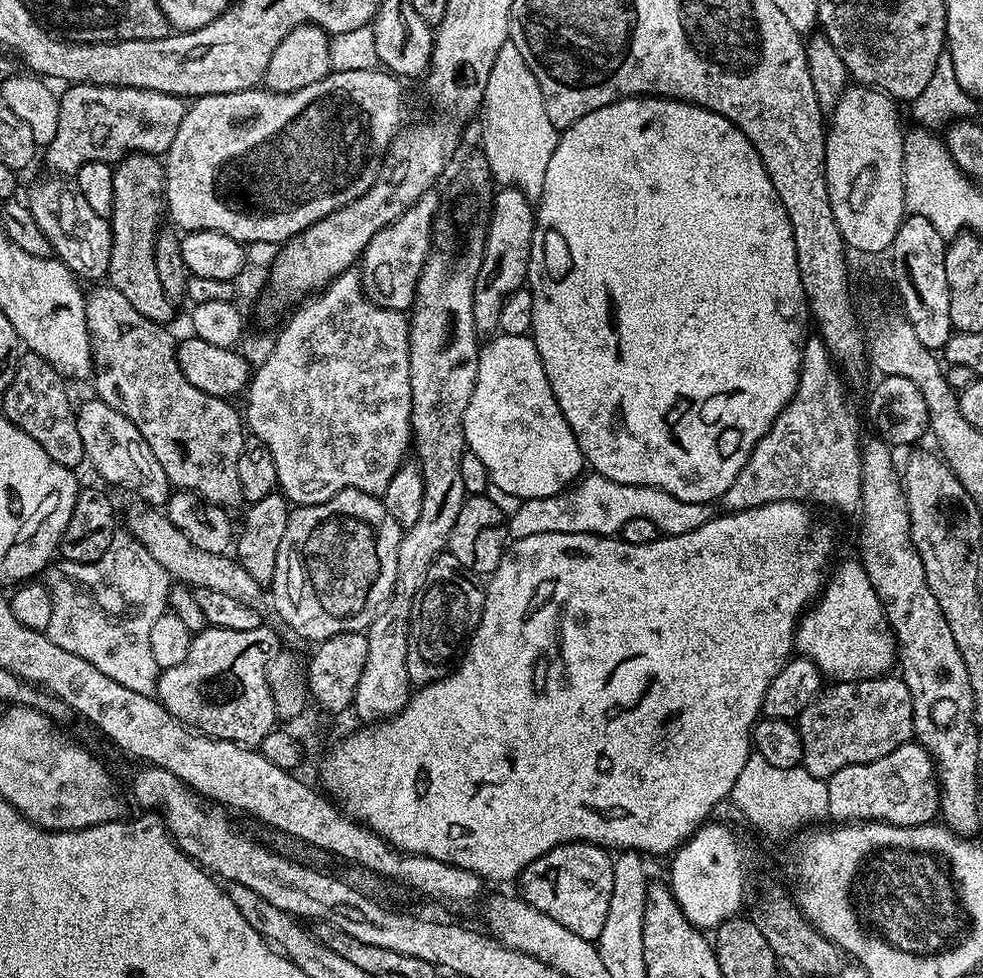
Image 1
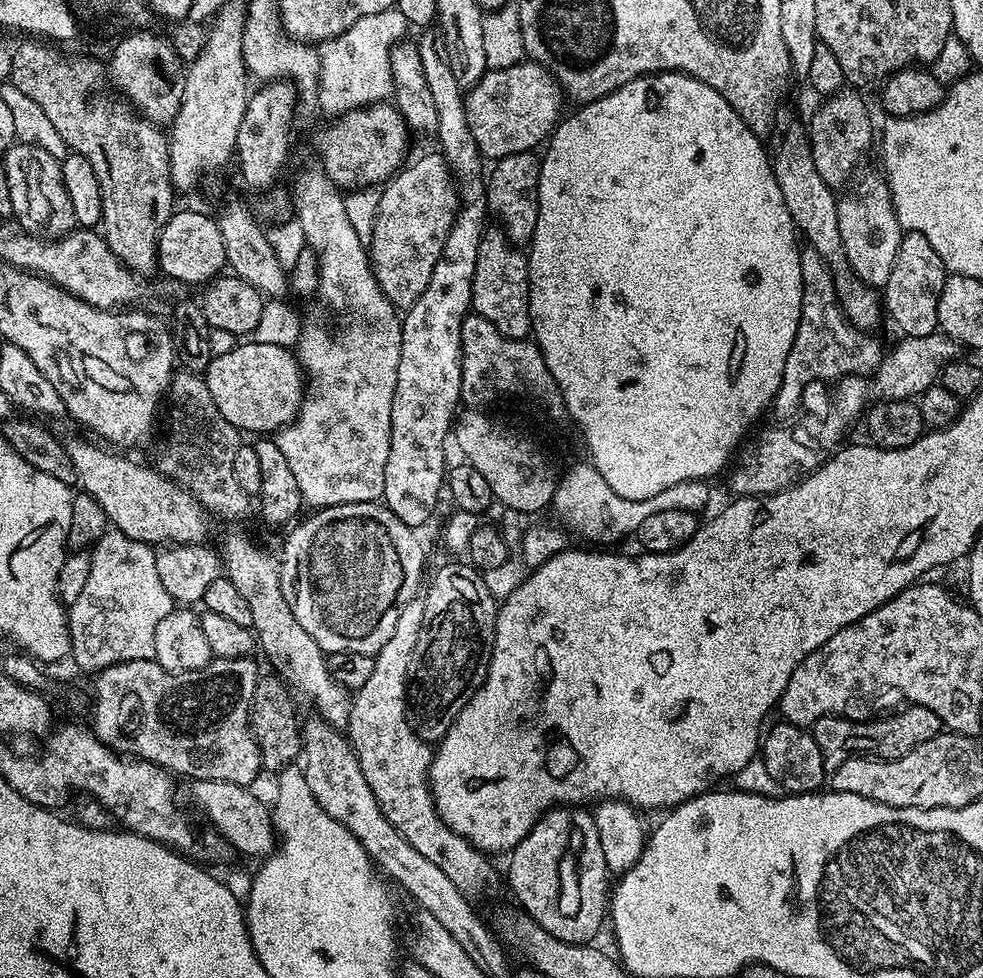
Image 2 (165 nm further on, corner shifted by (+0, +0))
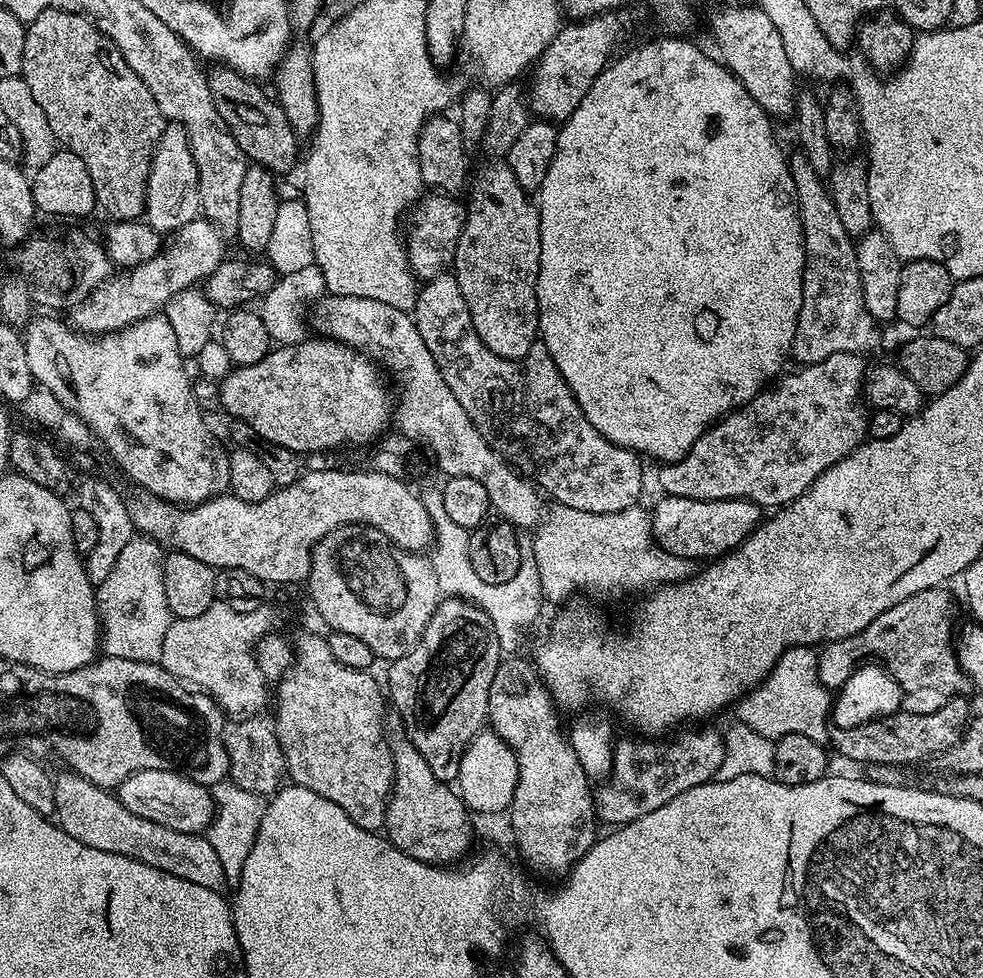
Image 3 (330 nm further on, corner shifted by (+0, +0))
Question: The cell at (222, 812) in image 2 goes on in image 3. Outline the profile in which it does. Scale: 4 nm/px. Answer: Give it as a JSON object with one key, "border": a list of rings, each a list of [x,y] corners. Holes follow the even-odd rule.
{"border":[[[170,770],[135,772],[120,783],[118,797],[126,809],[138,817],[178,831],[203,833],[216,814],[216,804],[212,800],[211,791],[205,785],[185,776],[183,772]]]}

